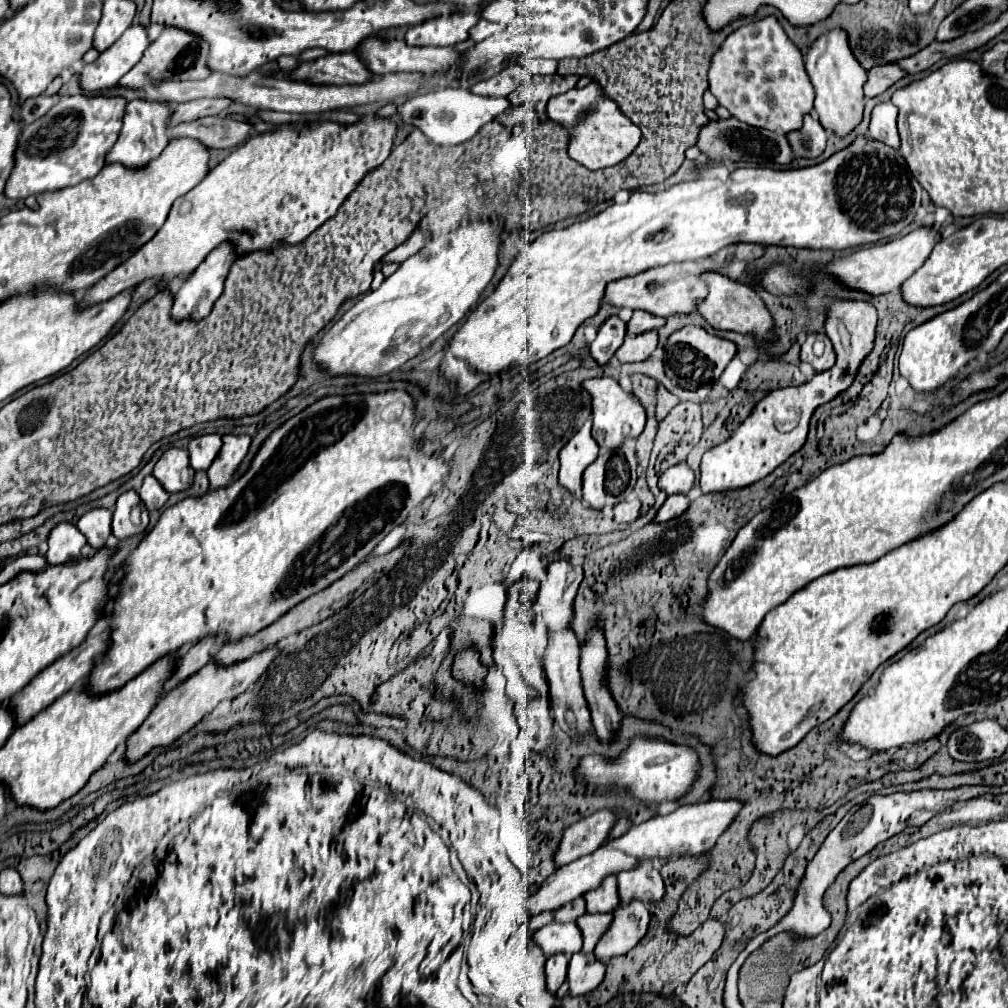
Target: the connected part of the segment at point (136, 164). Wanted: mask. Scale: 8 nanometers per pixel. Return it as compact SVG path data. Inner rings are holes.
M132 100L122 116L122 128L120 136L106 154L106 164L122 164L126 168L144 168L150 160L158 158L160 152L168 144L166 128L168 128L168 116L170 116L170 104L166 102L144 102L144 100Z

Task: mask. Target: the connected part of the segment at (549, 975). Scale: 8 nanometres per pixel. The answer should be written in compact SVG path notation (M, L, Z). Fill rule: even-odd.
M554 954L546 960L546 988L548 992L556 992L562 982L566 980L566 968L568 968L568 958L564 954Z

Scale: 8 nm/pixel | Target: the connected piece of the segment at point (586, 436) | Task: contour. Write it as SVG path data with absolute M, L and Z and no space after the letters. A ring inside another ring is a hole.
M586 422L560 450L560 484L578 496L582 490L582 472L596 460L596 456L598 444L590 434L590 422Z

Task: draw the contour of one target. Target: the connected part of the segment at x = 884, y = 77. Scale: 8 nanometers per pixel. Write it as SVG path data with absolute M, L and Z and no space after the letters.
M888 64L886 68L872 68L872 72L868 72L868 82L864 84L864 92L868 98L880 96L884 90L888 90L904 76L908 76L908 72L902 70L898 64L892 64L892 66Z

